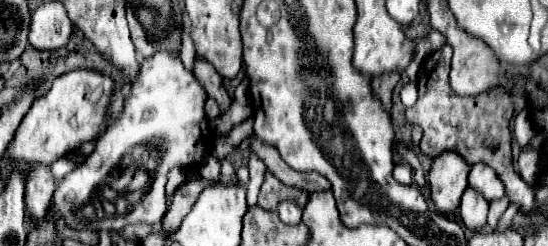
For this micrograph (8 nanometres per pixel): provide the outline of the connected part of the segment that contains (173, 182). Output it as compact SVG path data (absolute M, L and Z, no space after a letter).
M175 166L168 173L168 182L166 185L166 204L167 209L169 208L169 204L171 201L171 197L173 193L176 191L177 187L186 181L186 172L180 171L184 170L183 167Z

